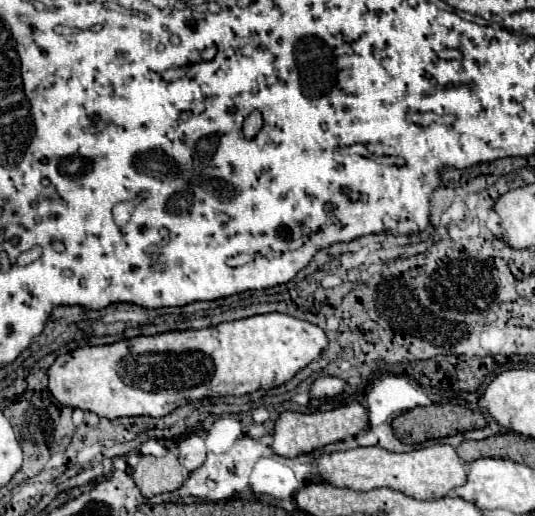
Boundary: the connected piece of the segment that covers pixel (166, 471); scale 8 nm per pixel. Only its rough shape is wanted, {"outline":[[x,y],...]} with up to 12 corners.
{"outline":[[141,455],[133,481],[143,497],[177,491],[177,457]]}

